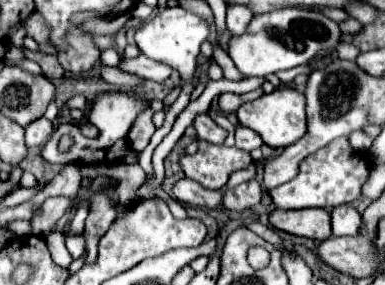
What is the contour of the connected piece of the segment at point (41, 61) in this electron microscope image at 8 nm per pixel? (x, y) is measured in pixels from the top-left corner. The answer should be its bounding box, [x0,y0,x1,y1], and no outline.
[23,50,65,78]

